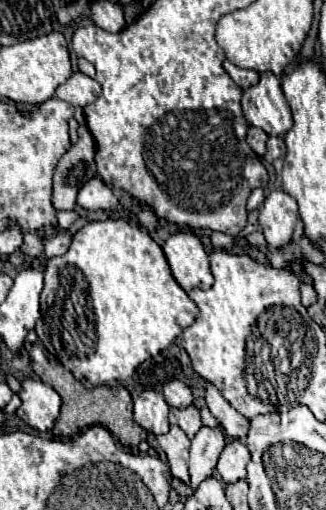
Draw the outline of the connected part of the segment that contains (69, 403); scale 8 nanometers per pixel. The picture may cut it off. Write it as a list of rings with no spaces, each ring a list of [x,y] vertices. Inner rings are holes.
[[[38,344],[32,346],[29,355],[32,368],[35,368],[37,375],[41,377],[41,381],[51,385],[63,399],[61,413],[59,413],[55,427],[53,427],[53,433],[57,437],[73,435],[73,433],[77,433],[85,427],[97,425],[97,423],[101,427],[107,427],[127,447],[137,447],[147,437],[147,431],[133,421],[133,403],[131,403],[129,393],[119,393],[119,389],[109,387],[109,385],[101,385],[97,389],[83,387],[55,357],[45,354],[44,350],[39,350]],[[121,395],[123,395],[123,399],[121,399]]]

